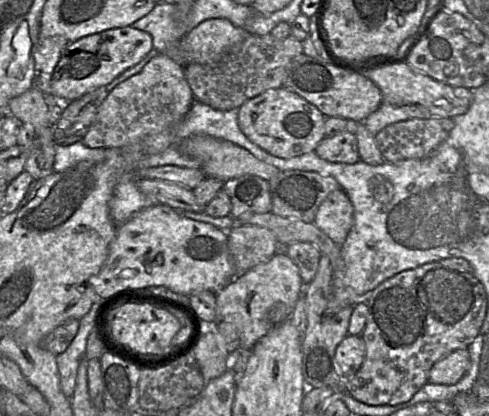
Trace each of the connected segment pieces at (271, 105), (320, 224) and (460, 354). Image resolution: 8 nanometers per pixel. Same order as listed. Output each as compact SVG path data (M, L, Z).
M284 87L266 90L260 95L247 100L238 109L238 124L243 134L262 150L274 157L283 159L289 159L315 151L319 142L325 138L325 119L326 117L317 107Z
M342 188L332 191L317 209L314 224L342 246L353 225L353 205Z
M468 349L455 350L432 366L428 382L454 385L466 374L469 368L470 356Z

